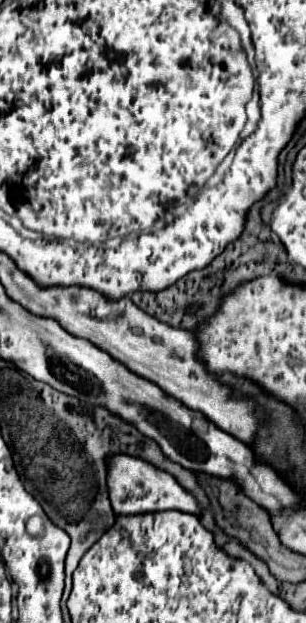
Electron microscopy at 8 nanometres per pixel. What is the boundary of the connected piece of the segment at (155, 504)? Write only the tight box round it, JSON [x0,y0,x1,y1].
[108,455,200,515]

